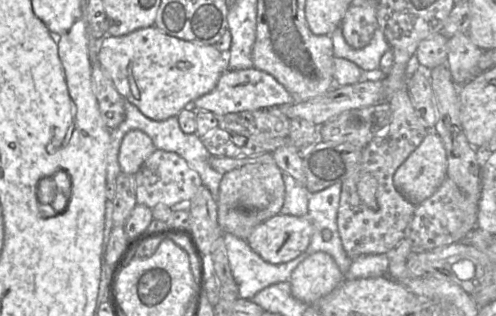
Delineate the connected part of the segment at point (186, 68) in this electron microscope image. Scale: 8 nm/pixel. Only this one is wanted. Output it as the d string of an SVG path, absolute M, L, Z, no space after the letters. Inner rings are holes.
M148 26L129 34L105 37L97 62L112 79L126 102L155 121L177 116L199 97L215 87L227 69L226 55L213 45L195 44Z

